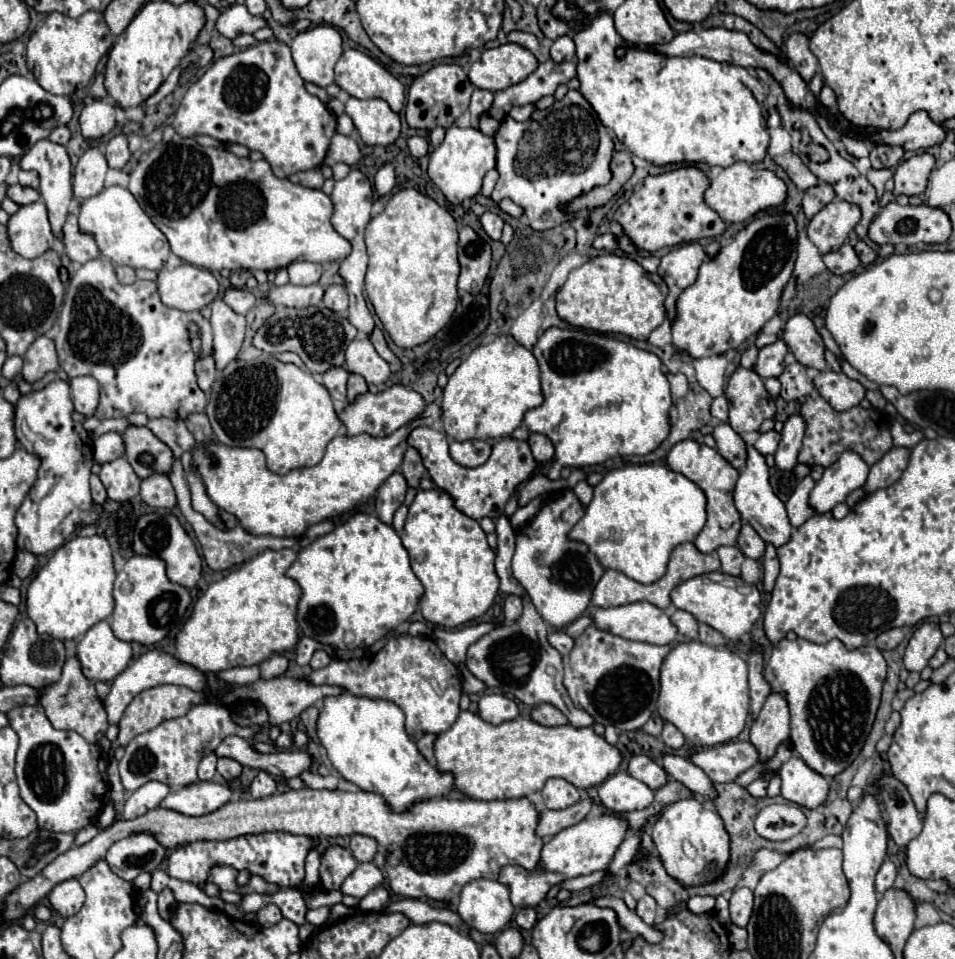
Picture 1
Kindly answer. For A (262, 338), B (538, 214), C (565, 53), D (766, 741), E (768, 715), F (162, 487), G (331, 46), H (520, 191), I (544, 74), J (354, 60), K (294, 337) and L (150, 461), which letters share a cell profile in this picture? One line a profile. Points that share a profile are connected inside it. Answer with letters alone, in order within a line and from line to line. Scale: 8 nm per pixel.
A K
B H
C
D E
F
G
I
J
L

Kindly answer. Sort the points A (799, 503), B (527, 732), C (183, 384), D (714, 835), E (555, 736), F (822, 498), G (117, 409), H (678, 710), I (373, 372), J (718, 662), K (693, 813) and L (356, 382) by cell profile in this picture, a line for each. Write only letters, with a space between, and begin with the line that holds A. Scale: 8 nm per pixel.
A
B E
C G
D K
F
H J
I
L

